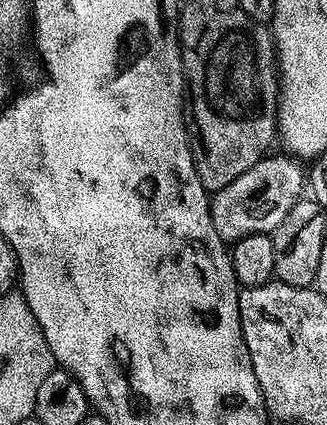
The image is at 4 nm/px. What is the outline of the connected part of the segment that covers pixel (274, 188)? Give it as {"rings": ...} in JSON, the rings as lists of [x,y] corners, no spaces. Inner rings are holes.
{"rings":[[[265,156],[259,162],[255,162],[250,168],[234,180],[224,182],[221,190],[217,194],[213,193],[210,198],[212,223],[218,232],[218,236],[225,244],[234,244],[239,238],[245,238],[251,234],[271,234],[274,228],[282,222],[286,212],[301,201],[302,195],[306,190],[306,174],[302,169],[301,163],[291,156],[284,158],[271,158]]]}

